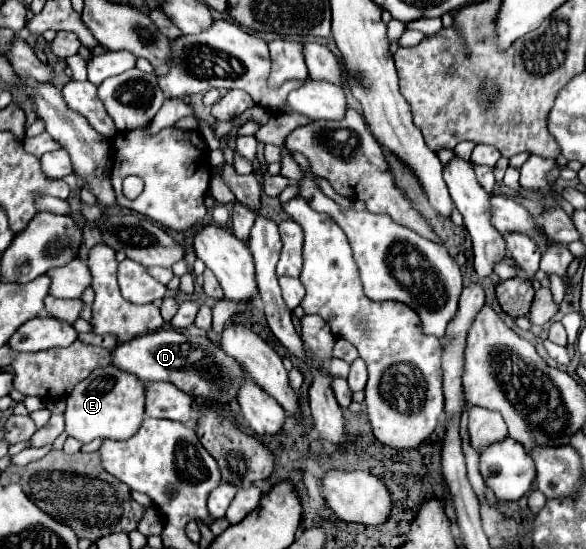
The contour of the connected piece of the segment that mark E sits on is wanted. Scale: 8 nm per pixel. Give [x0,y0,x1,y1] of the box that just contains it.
[65,363,145,443]

